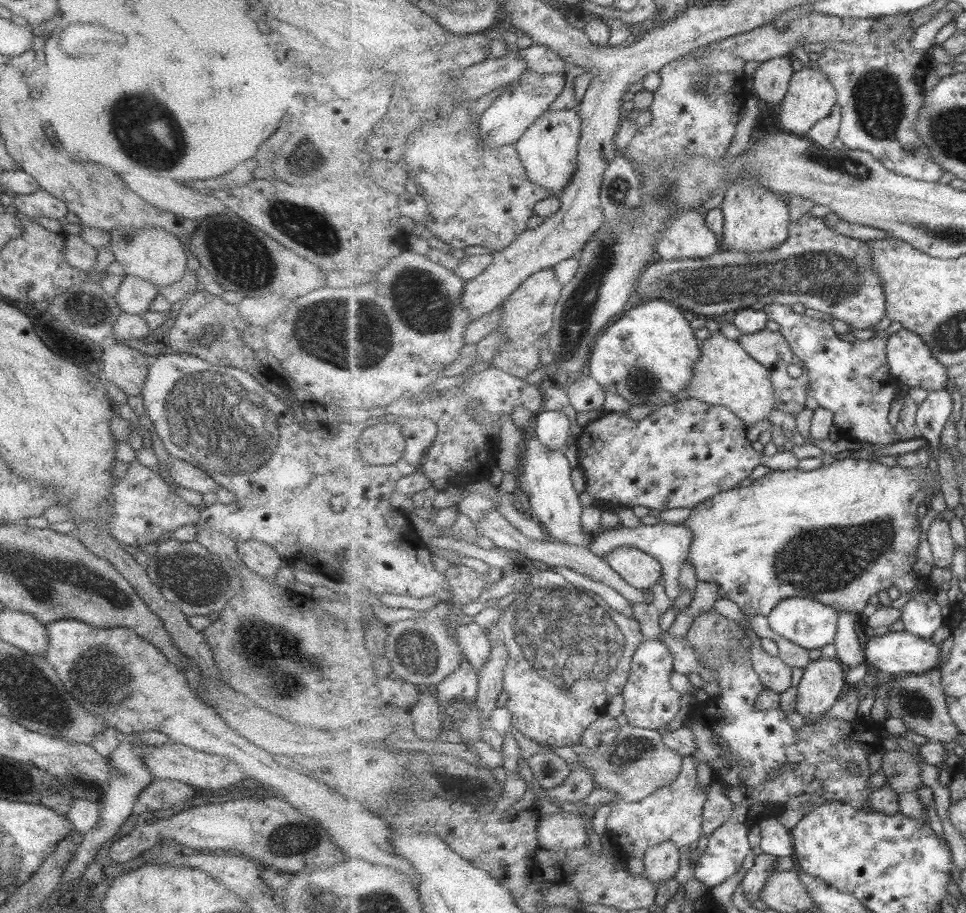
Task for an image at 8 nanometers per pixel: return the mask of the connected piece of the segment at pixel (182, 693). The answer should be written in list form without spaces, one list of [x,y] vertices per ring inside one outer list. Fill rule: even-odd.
[[[59,619],[46,626],[48,645],[44,659],[56,672],[63,688],[83,710],[103,719],[109,728],[129,735],[149,730],[163,732],[173,743],[184,744],[193,750],[227,757],[241,766],[247,778],[257,778],[277,792],[275,798],[285,800],[293,808],[301,808],[309,818],[321,822],[333,844],[349,856],[359,856],[373,864],[397,860],[401,872],[413,876],[413,886],[422,881],[409,860],[393,852],[389,826],[355,800],[343,800],[333,788],[317,780],[279,766],[265,750],[253,746],[235,734],[213,707],[203,703],[187,685],[185,674],[168,660],[154,644],[125,627],[97,628],[77,619]],[[367,840],[367,850],[365,848]],[[399,856],[399,858],[395,858]]]

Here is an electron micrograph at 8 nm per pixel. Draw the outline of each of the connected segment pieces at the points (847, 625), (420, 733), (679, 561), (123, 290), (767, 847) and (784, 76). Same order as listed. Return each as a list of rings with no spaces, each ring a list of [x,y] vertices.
[[[841,611],[838,618],[838,634],[834,644],[838,650],[838,660],[846,668],[855,668],[861,663],[866,663],[866,649],[857,636],[855,622],[858,613]]]
[[[420,686],[420,697],[410,708],[413,730],[417,738],[437,742],[441,730],[445,730],[440,722],[441,705],[436,695],[433,696],[427,686]]]
[[[659,522],[654,526],[638,526],[635,529],[620,526],[615,530],[603,531],[601,535],[593,537],[590,549],[597,556],[607,558],[608,554],[619,546],[634,546],[644,550],[647,554],[654,556],[664,568],[663,580],[666,583],[666,593],[671,600],[677,600],[681,594],[680,574],[683,565],[690,557],[691,547],[693,545],[693,530],[681,524],[664,524]]]
[[[123,275],[115,298],[121,311],[142,315],[157,293],[158,288],[154,284],[136,276]]]
[[[776,815],[765,817],[758,823],[761,828],[759,847],[763,852],[778,857],[791,857],[794,852],[794,835],[776,819]]]
[[[776,57],[761,63],[753,76],[753,93],[771,106],[781,106],[787,96],[793,70],[792,57]]]

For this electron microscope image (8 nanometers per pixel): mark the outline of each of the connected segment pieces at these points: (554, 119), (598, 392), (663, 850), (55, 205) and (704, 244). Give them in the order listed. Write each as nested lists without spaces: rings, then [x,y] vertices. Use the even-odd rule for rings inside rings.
[[[578,108],[544,112],[518,140],[516,147],[520,159],[527,169],[528,177],[541,188],[551,191],[553,197],[560,196],[578,170],[579,141],[582,138],[583,118]]]
[[[587,379],[570,382],[563,385],[570,404],[576,413],[599,410],[603,402],[603,390],[599,383],[593,383]]]
[[[673,841],[662,842],[649,847],[644,854],[646,870],[643,877],[651,879],[658,888],[657,882],[675,879],[679,870],[679,845]]]
[[[39,190],[30,196],[17,196],[13,198],[13,206],[25,216],[35,220],[38,216],[58,219],[65,217],[68,210],[62,200],[51,196],[51,194]]]
[[[700,207],[684,209],[672,216],[666,226],[656,246],[659,258],[709,258],[720,252],[719,238],[706,224]]]

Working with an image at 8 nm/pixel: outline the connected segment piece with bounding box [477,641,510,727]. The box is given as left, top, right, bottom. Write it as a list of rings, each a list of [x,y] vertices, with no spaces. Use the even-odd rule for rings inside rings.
[[[499,641],[492,645],[489,660],[480,670],[480,689],[477,706],[482,712],[484,726],[489,726],[491,711],[497,708],[497,700],[504,692],[505,669],[507,668],[510,656],[510,648],[505,641]]]

